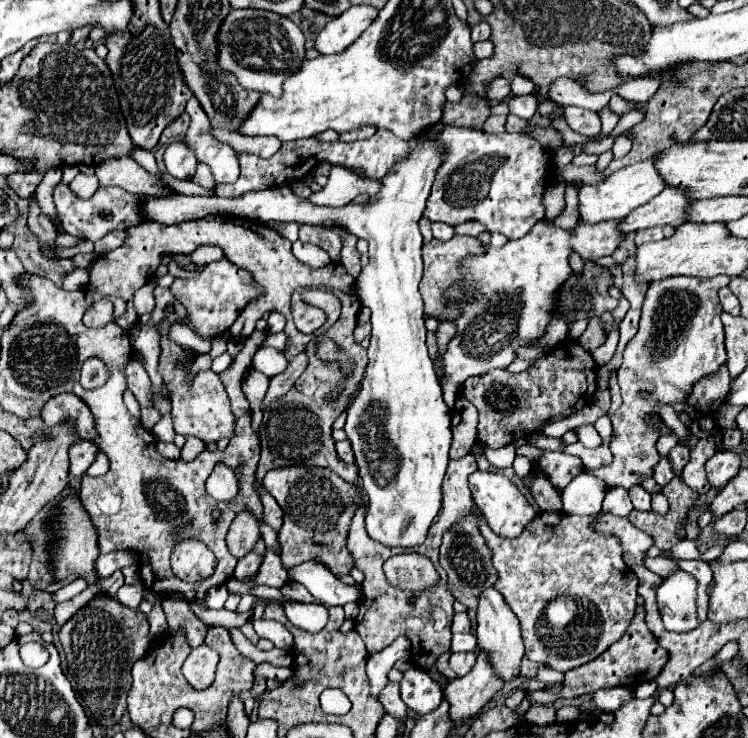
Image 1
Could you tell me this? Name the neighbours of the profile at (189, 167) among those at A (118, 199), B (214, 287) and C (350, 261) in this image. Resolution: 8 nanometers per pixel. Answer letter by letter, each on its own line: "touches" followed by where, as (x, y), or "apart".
A: apart
B: apart
C: apart

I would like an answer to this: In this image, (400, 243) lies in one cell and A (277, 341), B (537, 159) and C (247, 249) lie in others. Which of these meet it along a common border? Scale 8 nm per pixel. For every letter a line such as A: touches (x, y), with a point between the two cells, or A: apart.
A: apart
B: touches (434, 175)
C: touches (204, 217)

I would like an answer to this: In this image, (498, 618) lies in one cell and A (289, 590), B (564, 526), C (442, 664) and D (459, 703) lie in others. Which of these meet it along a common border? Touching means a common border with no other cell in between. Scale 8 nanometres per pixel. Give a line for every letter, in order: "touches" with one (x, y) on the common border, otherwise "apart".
A: apart
B: touches (515, 615)
C: apart
D: touches (491, 664)

